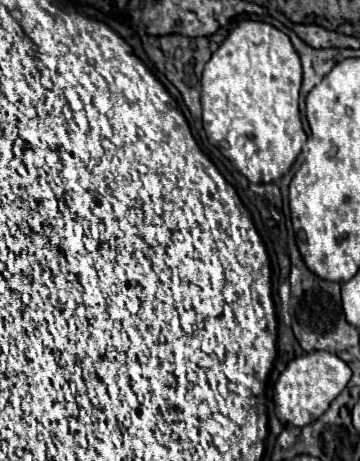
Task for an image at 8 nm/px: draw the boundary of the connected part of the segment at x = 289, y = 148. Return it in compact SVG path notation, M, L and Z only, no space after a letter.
M241 21L207 61L201 77L202 122L207 139L249 182L279 180L303 151L299 89L299 55L291 39L267 23Z

